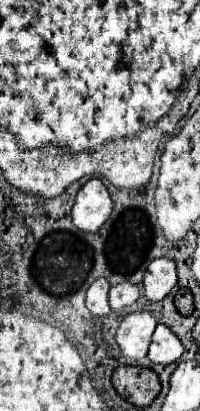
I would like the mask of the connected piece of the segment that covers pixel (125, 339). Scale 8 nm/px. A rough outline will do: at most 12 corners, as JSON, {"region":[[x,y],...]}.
{"region":[[128,313],[116,331],[120,353],[144,359],[156,319]]}

